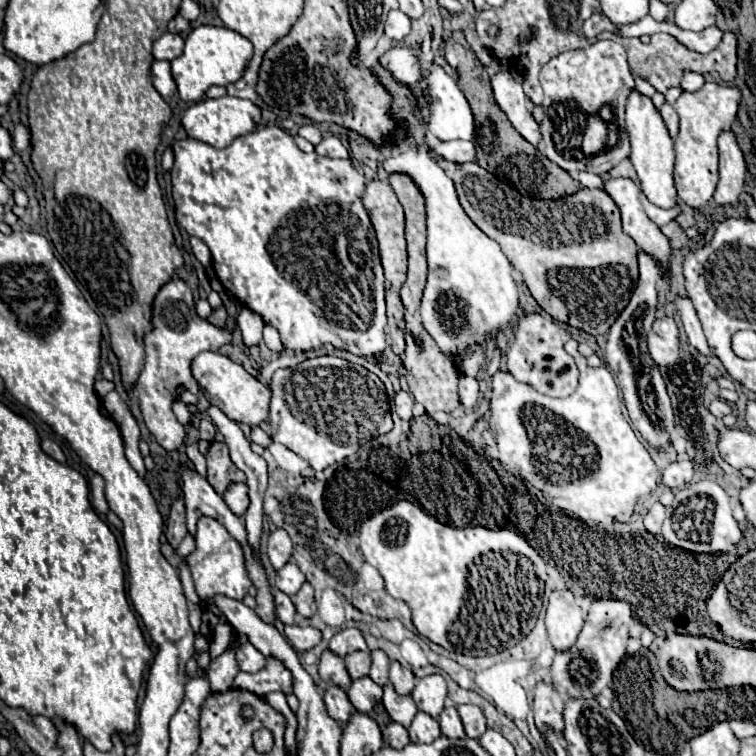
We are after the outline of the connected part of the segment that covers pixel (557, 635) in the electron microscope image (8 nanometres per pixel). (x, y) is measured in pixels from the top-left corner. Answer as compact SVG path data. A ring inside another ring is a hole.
M569 588L553 590L545 606L545 626L555 650L569 650L583 626L583 612Z

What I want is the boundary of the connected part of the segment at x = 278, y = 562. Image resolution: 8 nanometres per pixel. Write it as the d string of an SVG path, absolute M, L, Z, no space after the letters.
M273 530L271 532L271 536L267 540L267 554L269 554L269 560L271 560L275 570L281 570L291 560L293 544L291 544L285 530Z

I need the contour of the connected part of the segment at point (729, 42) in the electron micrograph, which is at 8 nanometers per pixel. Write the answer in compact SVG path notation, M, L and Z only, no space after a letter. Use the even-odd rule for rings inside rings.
M601 32L597 38L599 40L613 40L617 44L621 44L627 52L629 58L629 66L635 74L639 74L641 78L647 78L657 92L667 92L671 86L679 86L681 78L685 72L697 72L697 74L707 74L707 72L717 72L721 76L721 80L731 82L735 80L735 66L737 66L737 36L733 32L725 32L721 44L711 50L709 54L699 54L695 50L689 50L685 44L681 44L675 36L671 34L653 34L649 44L641 44L639 38L623 38L619 34L613 32Z

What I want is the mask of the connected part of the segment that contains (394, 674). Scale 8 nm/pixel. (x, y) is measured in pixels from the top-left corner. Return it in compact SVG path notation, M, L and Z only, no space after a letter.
M391 662L389 670L389 680L395 686L395 692L401 696L409 696L411 690L415 688L415 676L409 668L403 668L399 662Z

